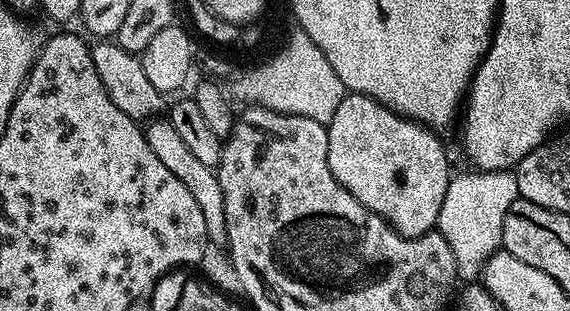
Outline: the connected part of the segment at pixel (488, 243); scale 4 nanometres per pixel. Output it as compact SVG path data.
M470 171L452 177L436 224L453 251L459 277L465 282L478 279L485 262L502 247L505 214L512 202L520 197L514 171Z

